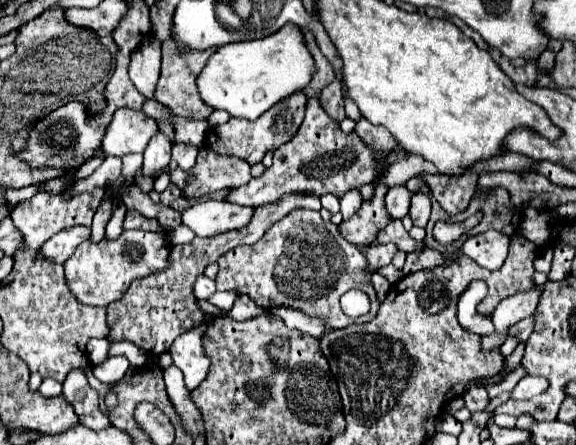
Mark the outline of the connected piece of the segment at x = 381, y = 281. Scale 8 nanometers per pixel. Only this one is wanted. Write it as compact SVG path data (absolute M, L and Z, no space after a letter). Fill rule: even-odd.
M374 274L374 276L372 276L372 284L374 284L374 290L376 290L378 300L384 302L384 298L386 298L386 294L388 294L388 288L390 288L388 280L386 280L384 276L380 276L380 274Z

